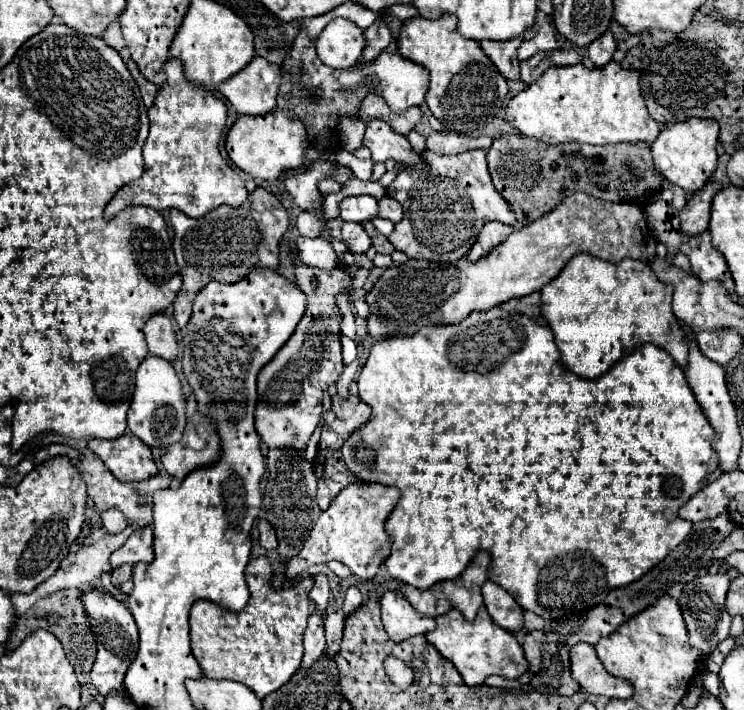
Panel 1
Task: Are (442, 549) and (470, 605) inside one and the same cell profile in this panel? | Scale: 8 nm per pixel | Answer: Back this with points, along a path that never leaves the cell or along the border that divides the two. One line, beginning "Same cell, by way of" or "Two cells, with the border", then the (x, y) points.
Two cells, with the border (430, 587), (442, 581), (455, 579), (460, 573), (464, 572), (468, 563), (476, 554)

